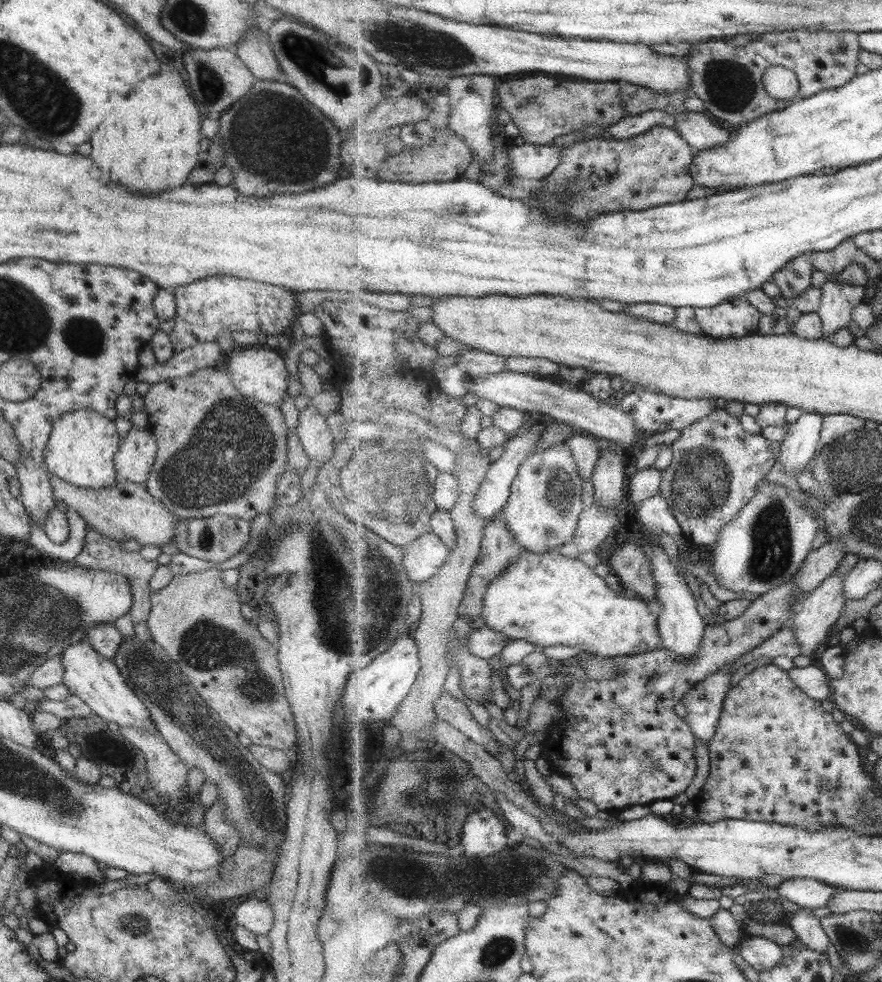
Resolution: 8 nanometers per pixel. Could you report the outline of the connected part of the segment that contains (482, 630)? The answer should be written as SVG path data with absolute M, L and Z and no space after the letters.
M480 626L470 635L468 648L474 656L491 662L510 642L505 634L489 626Z

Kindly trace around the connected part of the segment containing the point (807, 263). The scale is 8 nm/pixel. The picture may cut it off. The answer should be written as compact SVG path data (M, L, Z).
M800 255L780 269L773 281L782 290L785 300L798 301L798 298L812 288L815 265L807 255Z

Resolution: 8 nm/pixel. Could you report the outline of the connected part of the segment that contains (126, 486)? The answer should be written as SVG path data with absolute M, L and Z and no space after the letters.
M49 472L49 477L55 498L65 502L66 507L77 510L89 528L108 536L108 538L121 543L133 538L142 547L147 545L160 547L170 544L176 536L174 530L182 519L176 519L160 500L149 493L145 484L118 478L109 487L86 489L64 482L51 472Z

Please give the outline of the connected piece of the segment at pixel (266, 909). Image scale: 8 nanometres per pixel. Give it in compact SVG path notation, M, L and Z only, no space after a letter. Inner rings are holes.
M247 898L235 910L237 924L257 935L269 933L273 925L273 916L271 904L266 899Z

